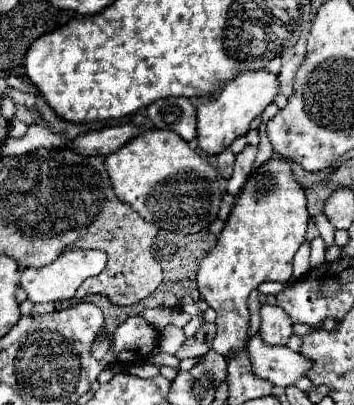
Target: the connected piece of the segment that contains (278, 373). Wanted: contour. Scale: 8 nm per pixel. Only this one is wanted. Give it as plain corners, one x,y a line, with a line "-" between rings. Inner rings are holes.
258,332
250,338
248,352
252,356
254,374
282,388
306,378
308,368
314,368
312,360
306,360
300,352
294,352
288,346
270,346

